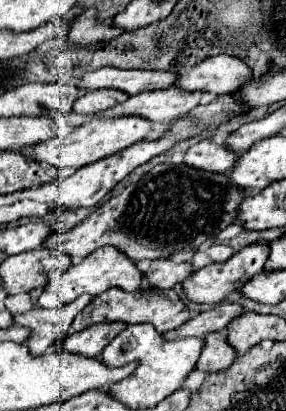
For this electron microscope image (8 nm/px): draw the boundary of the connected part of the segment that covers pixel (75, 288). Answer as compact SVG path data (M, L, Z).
M99 248L97 252L83 258L77 266L71 266L67 272L61 272L61 274L57 270L49 272L45 292L57 294L63 304L69 304L81 294L89 294L95 298L109 288L121 288L125 292L135 292L135 290L139 290L141 280L143 280L143 274L135 268L135 264L125 254L121 254L115 248Z

